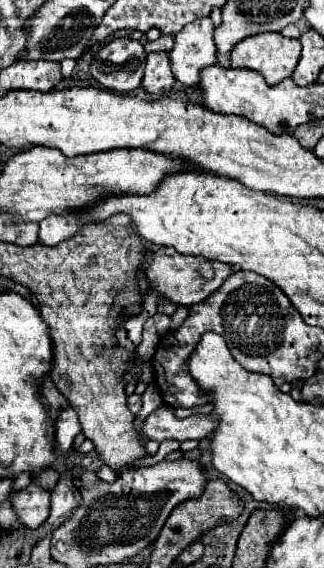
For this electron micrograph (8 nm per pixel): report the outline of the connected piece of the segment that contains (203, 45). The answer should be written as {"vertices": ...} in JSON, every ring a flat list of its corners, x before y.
{"vertices":[[210,17,192,21,178,33,170,55,170,67,178,83,194,87,200,83,200,71,216,63,214,27]]}

